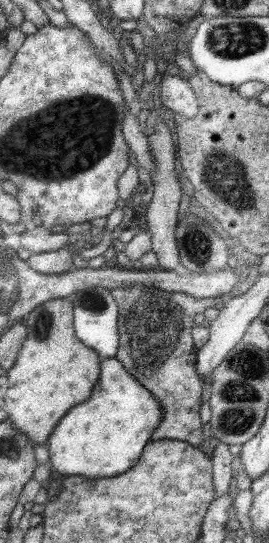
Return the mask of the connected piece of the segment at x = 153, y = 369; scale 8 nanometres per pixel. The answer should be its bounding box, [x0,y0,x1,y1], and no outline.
[110,285,218,455]

